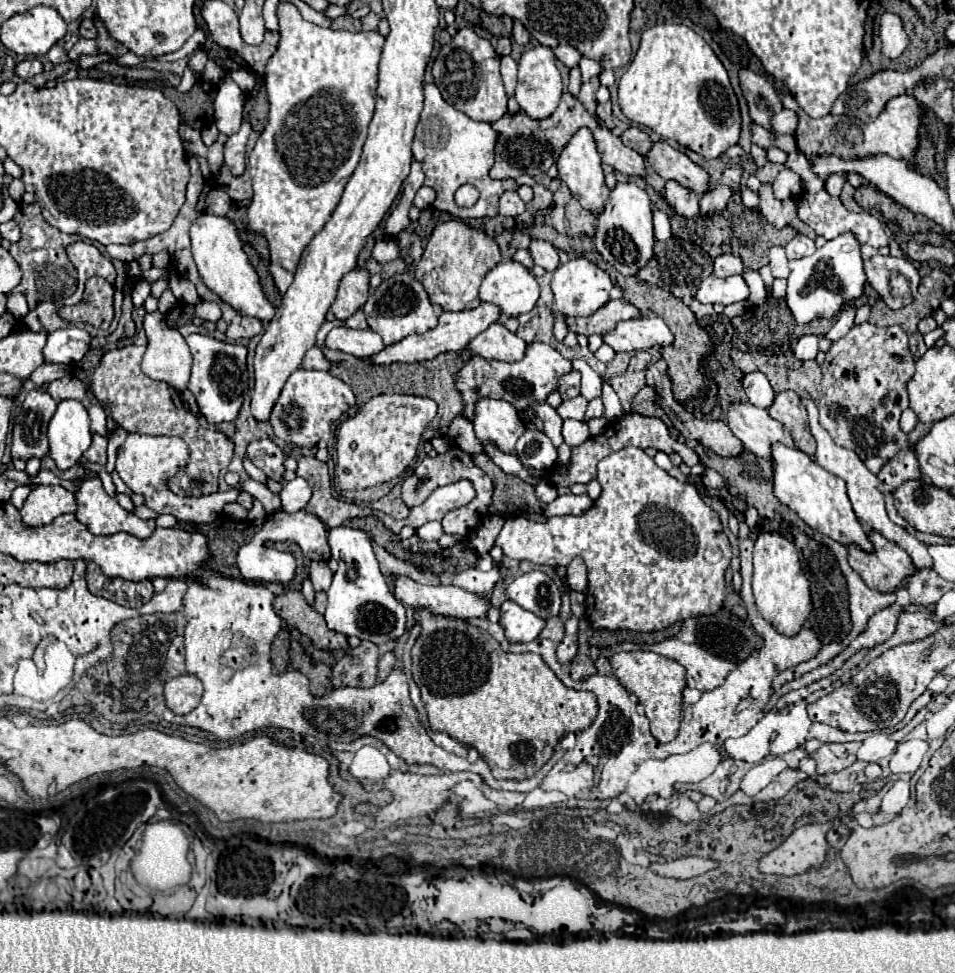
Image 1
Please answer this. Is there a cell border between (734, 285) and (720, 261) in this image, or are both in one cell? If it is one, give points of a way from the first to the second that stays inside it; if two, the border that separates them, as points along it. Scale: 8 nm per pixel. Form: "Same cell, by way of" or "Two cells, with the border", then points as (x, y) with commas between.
Two cells, with the border (712, 275), (716, 276), (717, 278), (728, 278), (729, 276), (742, 275)

